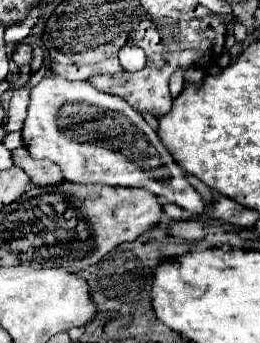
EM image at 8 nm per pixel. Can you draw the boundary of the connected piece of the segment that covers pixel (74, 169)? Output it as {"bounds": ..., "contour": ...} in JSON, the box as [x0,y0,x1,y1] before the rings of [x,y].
{"bounds":[22,75,206,213],"contour":[[[60,75],[44,77],[30,91],[22,139],[34,159],[58,163],[72,183],[142,187],[190,213],[204,213],[206,205],[200,193],[188,183],[186,173],[176,165],[144,117],[122,97],[98,91],[88,81],[68,81]]]}

